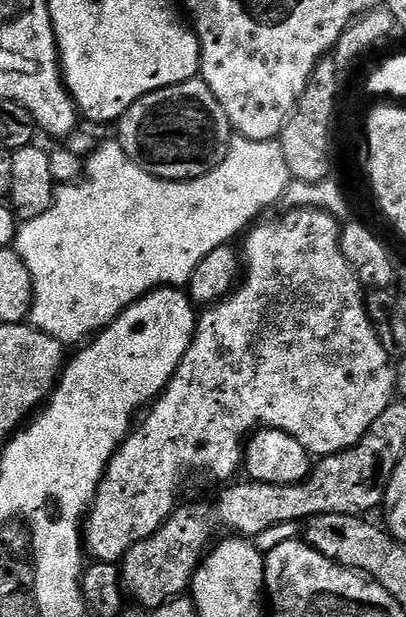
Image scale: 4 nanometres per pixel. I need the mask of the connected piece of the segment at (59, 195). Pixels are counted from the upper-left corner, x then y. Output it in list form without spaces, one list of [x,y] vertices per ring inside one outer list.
[[[241,136],[231,137],[230,147],[226,149],[226,157],[223,158],[221,164],[212,172],[194,178],[191,182],[169,182],[163,178],[152,176],[144,168],[140,168],[140,164],[136,164],[127,156],[117,140],[110,140],[103,146],[96,147],[94,155],[90,159],[88,157],[85,159],[84,177],[69,184],[59,185],[54,191],[54,203],[48,208],[48,212],[36,216],[36,220],[22,222],[17,227],[16,249],[18,255],[24,260],[34,285],[34,303],[30,305],[29,325],[52,336],[57,342],[61,342],[63,347],[70,348],[74,345],[77,347],[79,344],[85,343],[91,336],[105,330],[108,324],[112,324],[112,320],[116,320],[133,302],[140,300],[144,295],[164,286],[189,287],[190,277],[196,272],[196,268],[204,260],[204,256],[216,252],[216,248],[233,243],[233,238],[238,233],[241,235],[251,224],[257,223],[265,215],[262,213],[269,206],[276,202],[277,204],[281,203],[291,181],[288,163],[284,160],[282,143],[278,140],[257,142]]]

